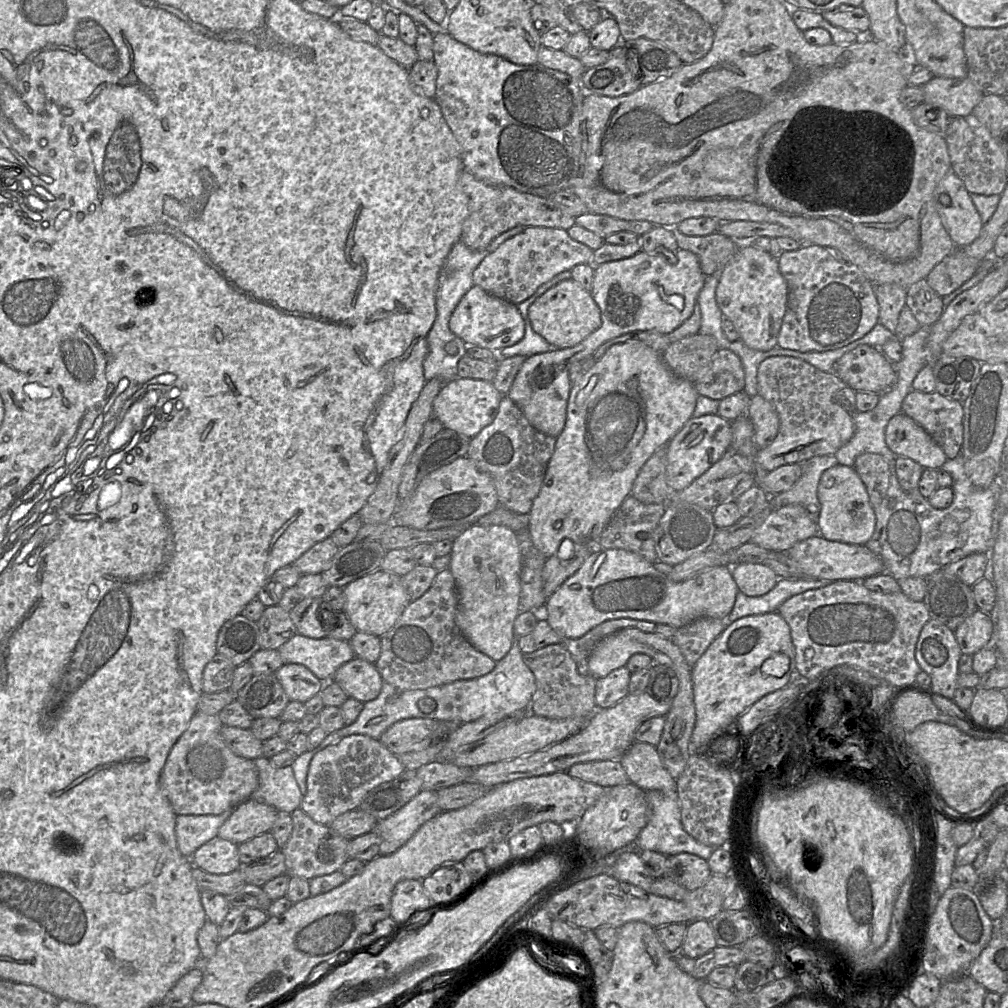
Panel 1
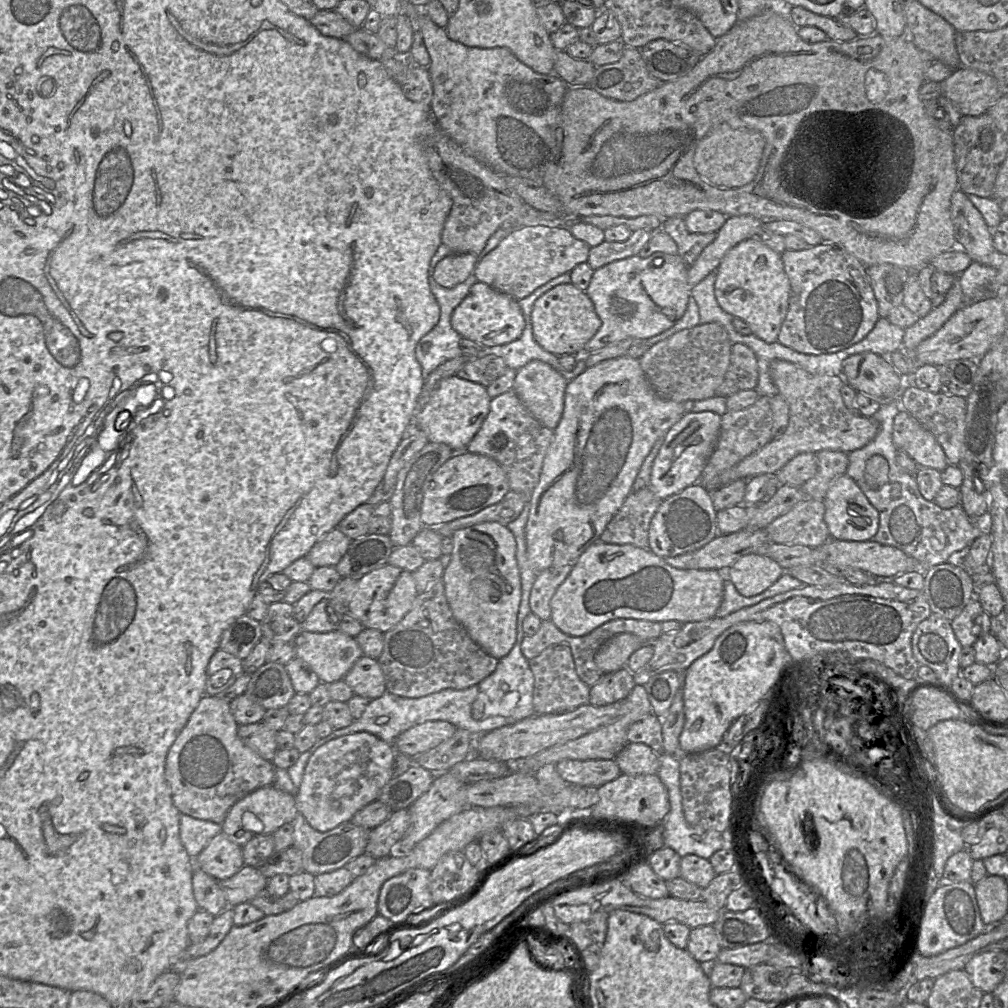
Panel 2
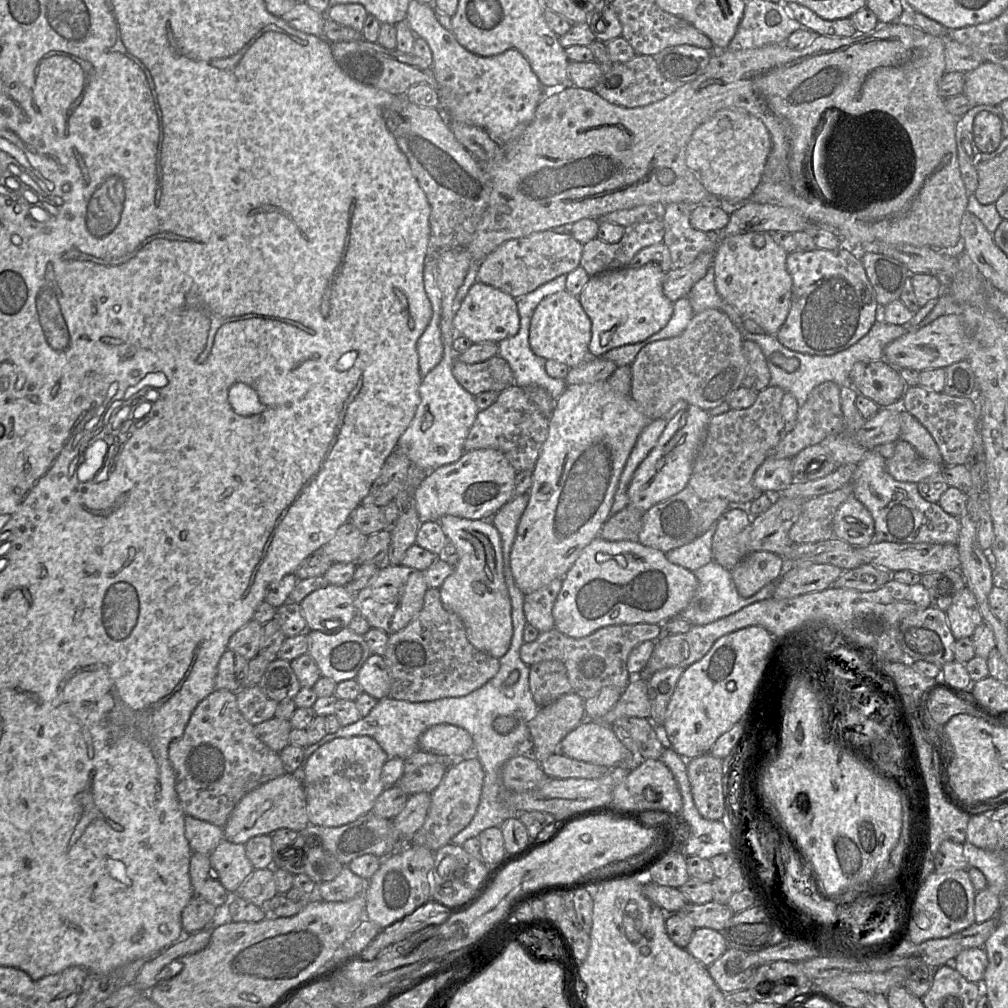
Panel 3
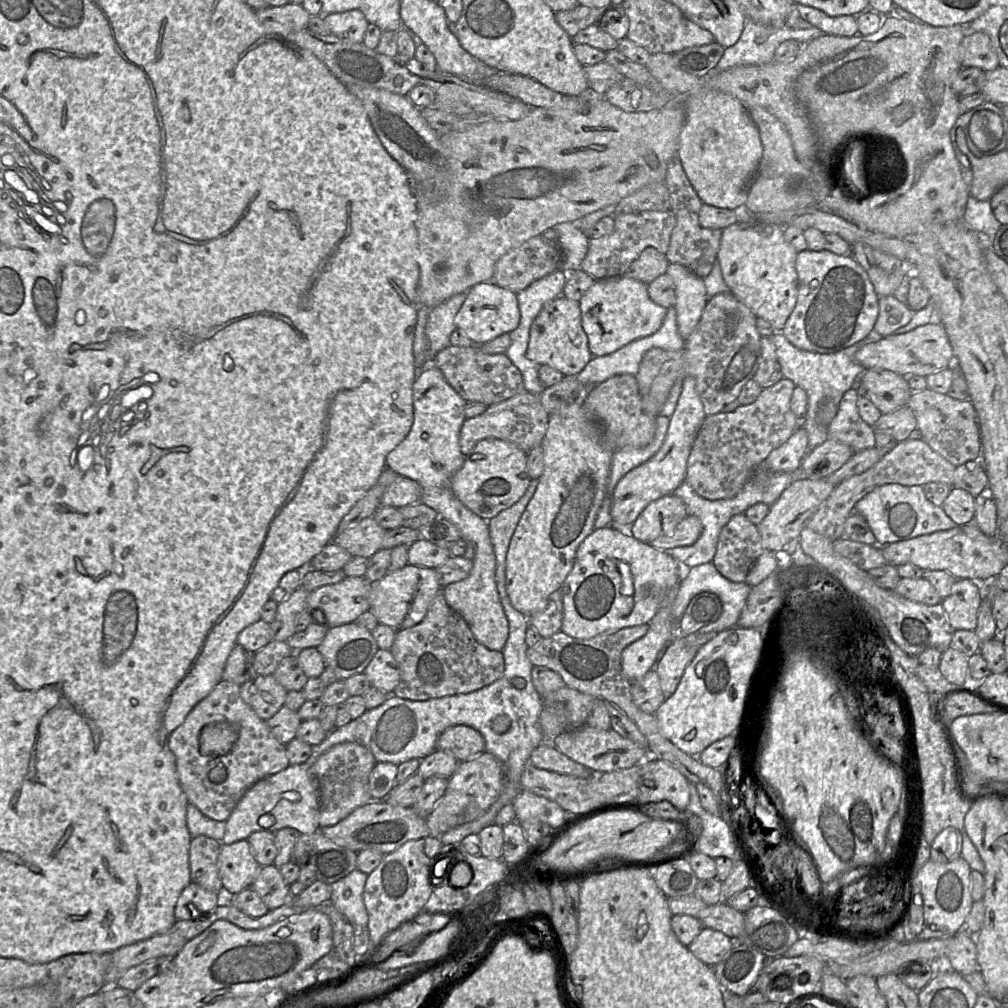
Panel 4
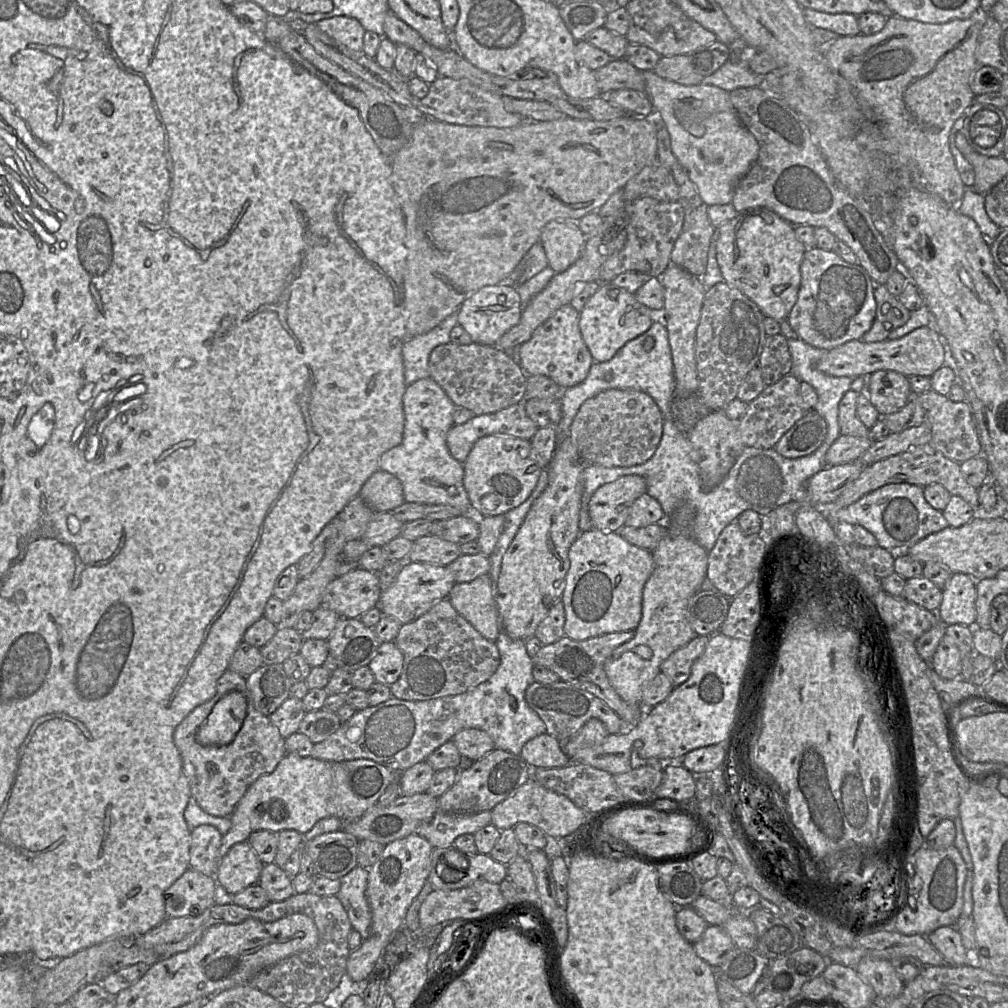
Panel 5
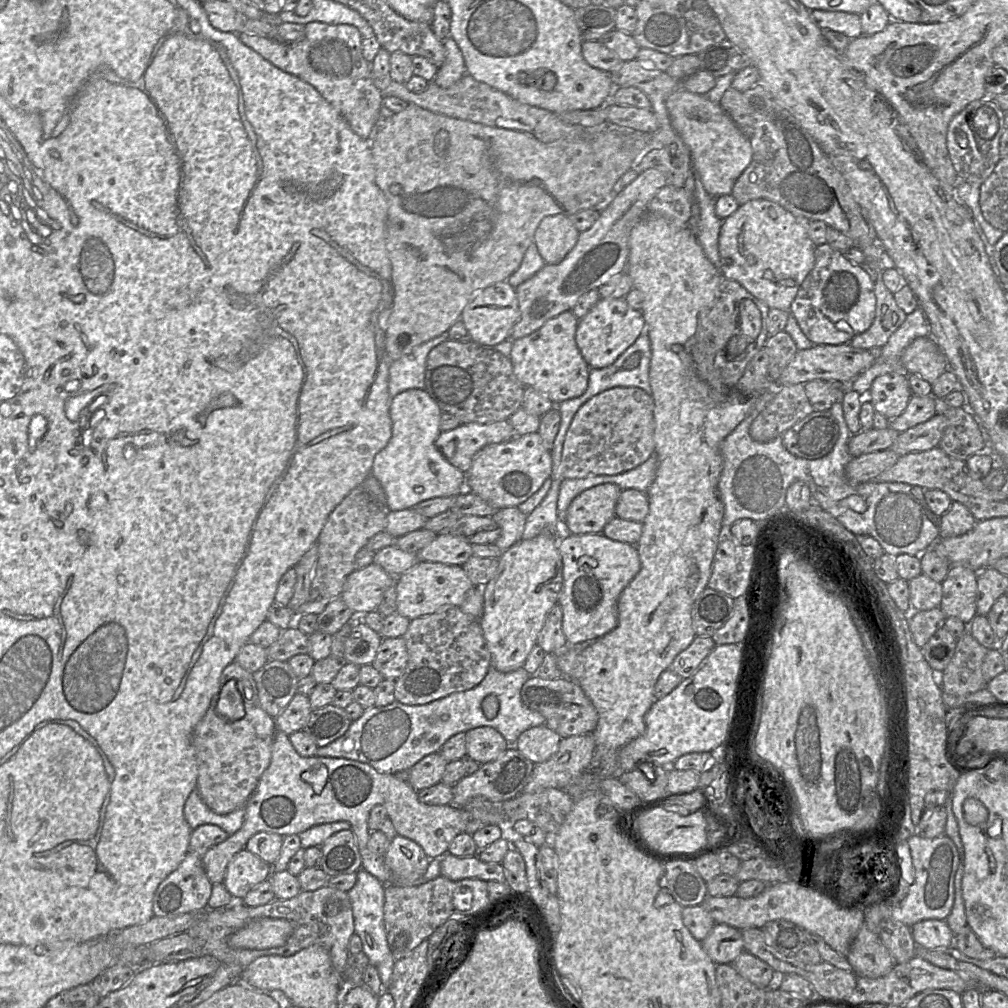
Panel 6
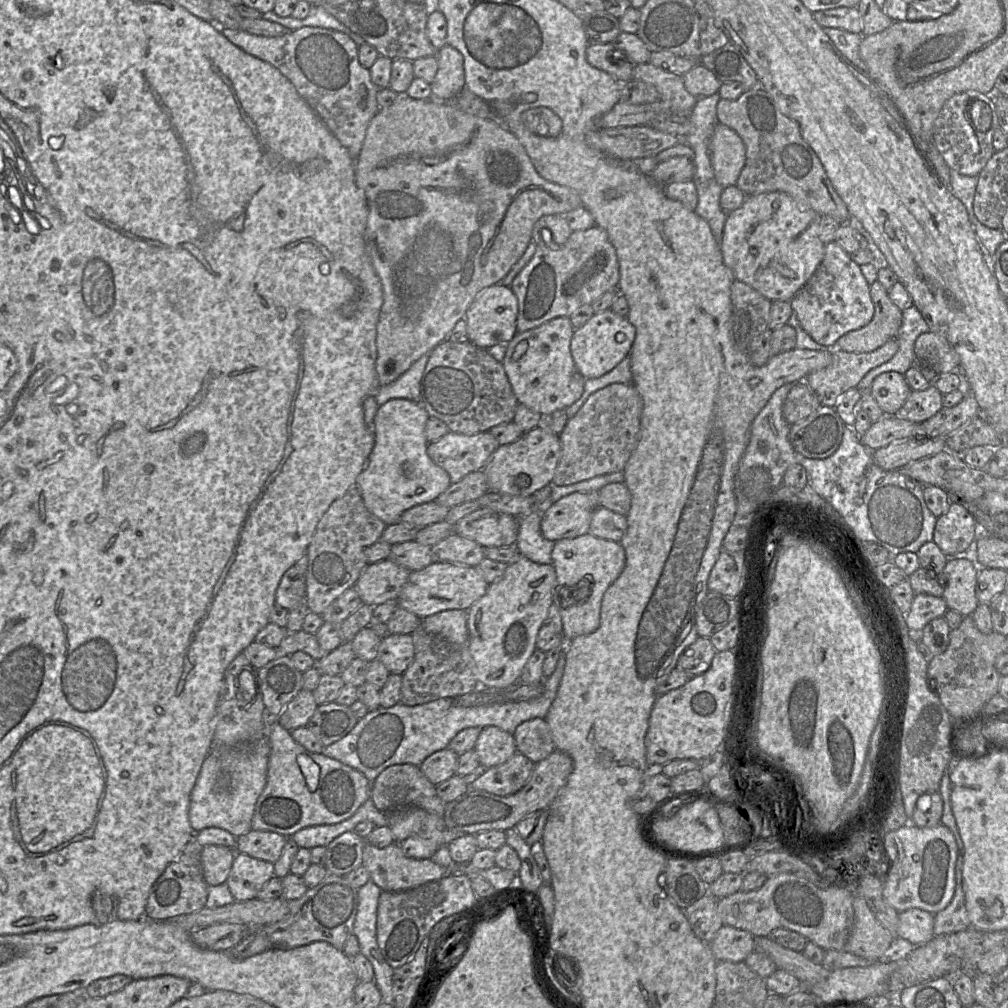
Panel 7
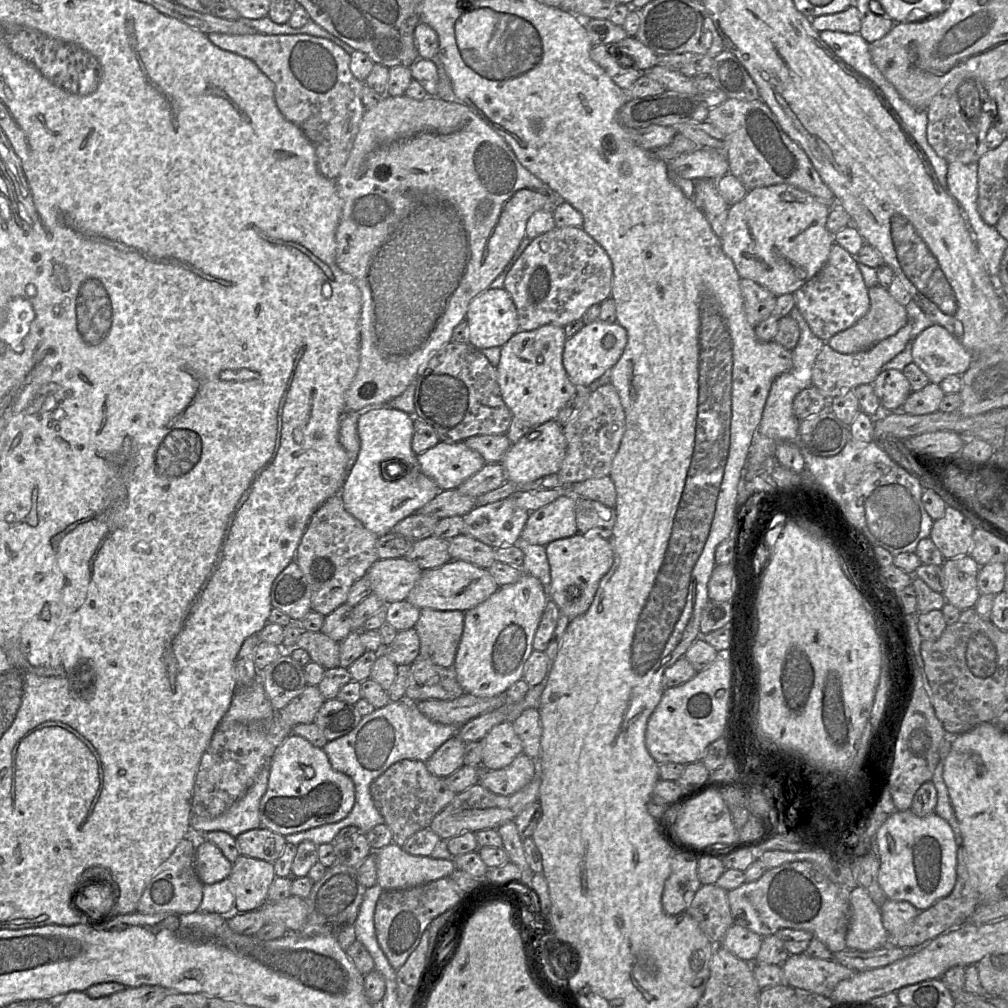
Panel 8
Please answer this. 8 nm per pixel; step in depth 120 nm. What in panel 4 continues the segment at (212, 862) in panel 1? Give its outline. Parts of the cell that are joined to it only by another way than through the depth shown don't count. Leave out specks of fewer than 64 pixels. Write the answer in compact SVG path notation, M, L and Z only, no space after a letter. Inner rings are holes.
M247 839L221 844L218 871L223 896L234 895L251 887L260 868Z

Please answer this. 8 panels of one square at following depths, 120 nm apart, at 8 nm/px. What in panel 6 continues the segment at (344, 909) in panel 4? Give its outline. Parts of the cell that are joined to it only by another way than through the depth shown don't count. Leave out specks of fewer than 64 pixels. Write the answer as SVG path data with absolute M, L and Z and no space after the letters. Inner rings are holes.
M361 868L357 871L356 884L347 893L352 905L355 933L362 941L362 951L369 958L370 964L378 970L383 990L388 990L395 960L388 946L384 925L384 889L385 884Z

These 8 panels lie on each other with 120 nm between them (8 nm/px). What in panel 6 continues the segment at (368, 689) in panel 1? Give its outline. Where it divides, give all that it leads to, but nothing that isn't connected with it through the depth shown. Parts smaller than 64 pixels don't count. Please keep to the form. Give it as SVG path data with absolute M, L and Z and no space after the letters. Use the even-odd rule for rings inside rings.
M403 637L383 638L372 665L383 679L397 679L405 671L408 651Z

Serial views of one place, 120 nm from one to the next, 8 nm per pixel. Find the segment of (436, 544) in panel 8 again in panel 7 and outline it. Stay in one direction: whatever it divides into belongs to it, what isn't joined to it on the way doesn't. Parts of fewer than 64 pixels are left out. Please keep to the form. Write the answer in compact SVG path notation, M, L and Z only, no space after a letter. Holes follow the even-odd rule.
M415 540L392 545L388 559L408 570L421 570L435 562L431 547Z

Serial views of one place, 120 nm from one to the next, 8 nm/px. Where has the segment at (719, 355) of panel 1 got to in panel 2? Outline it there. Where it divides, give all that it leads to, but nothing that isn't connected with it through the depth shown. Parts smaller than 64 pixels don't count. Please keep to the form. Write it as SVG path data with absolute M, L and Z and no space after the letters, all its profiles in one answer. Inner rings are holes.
M742 343L732 344L730 364L716 396L727 397L738 391L753 390L757 386L758 376L755 353Z

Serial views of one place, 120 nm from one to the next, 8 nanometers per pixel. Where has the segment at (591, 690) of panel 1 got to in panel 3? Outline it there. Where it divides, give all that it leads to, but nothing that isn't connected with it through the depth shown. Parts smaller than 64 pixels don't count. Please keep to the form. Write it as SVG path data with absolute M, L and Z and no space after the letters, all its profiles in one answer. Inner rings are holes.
M559 660L543 661L530 666L529 685L532 697L539 707L572 693L566 668Z

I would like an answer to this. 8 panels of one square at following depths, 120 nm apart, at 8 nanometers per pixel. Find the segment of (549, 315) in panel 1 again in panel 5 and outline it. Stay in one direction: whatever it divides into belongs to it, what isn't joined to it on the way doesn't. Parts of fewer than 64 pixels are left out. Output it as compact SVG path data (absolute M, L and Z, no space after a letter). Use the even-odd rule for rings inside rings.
M570 304L559 308L548 320L540 325L532 337L519 347L519 364L529 375L544 375L551 378L562 389L583 382L593 363L579 328L580 312Z

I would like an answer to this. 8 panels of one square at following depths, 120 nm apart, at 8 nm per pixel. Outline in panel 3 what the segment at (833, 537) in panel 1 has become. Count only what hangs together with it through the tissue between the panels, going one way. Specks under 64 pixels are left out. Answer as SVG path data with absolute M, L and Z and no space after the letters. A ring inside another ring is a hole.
M854 495L837 509L833 519L833 535L854 547L865 547L873 542L873 517Z

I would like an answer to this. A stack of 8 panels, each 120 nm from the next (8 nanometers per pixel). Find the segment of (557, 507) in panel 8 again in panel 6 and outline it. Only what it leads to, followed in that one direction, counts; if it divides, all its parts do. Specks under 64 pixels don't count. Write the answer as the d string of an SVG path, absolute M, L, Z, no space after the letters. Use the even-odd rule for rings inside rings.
M612 483L591 487L576 496L569 505L563 521L567 534L599 534L614 517L622 489Z

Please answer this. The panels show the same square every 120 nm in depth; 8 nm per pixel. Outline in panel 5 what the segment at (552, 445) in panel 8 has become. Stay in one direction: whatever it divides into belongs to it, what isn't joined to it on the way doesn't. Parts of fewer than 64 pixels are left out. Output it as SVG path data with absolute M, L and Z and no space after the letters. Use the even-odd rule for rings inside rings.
M490 435L476 441L464 462L464 487L477 518L504 515L532 493L542 469L536 464L531 442L507 435Z

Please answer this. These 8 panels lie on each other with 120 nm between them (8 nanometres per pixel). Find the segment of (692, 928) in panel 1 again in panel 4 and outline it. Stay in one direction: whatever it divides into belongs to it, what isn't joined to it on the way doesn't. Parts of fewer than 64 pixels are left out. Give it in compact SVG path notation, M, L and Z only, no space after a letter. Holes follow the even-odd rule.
M703 927L687 947L700 961L715 966L733 948L733 939L721 931Z

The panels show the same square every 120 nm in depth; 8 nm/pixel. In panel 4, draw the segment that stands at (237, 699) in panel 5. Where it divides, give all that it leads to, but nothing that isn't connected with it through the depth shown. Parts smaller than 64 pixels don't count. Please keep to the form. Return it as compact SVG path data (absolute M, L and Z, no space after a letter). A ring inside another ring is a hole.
M228 722L210 723L199 736L200 753L206 755L227 754L238 739L237 727Z

